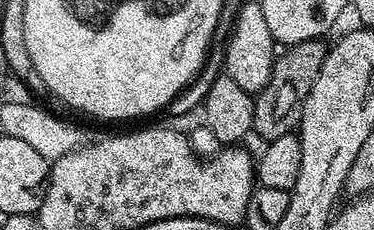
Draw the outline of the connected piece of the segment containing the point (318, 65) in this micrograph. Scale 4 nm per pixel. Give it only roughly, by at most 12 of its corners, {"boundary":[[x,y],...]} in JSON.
{"boundary":[[317,38],[285,47],[255,97],[255,135],[289,135],[328,56]]}

